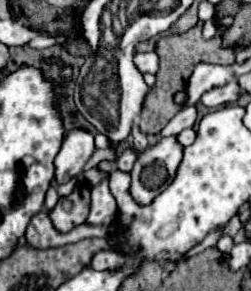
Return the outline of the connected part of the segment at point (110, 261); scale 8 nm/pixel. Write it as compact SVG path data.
M101 250L93 256L91 260L91 268L93 270L119 270L119 266L123 266L125 258L117 252L109 252L109 250Z

